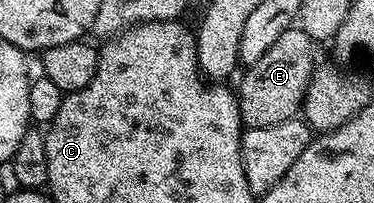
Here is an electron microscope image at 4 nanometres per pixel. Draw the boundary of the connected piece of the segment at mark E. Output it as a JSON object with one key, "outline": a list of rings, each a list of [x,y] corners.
{"outline":[[[292,25],[273,45],[269,45],[265,57],[261,61],[250,64],[237,86],[239,112],[243,118],[244,128],[268,127],[281,125],[281,121],[289,121],[300,114],[307,86],[317,66],[317,58],[311,52],[312,39],[300,29]]]}

